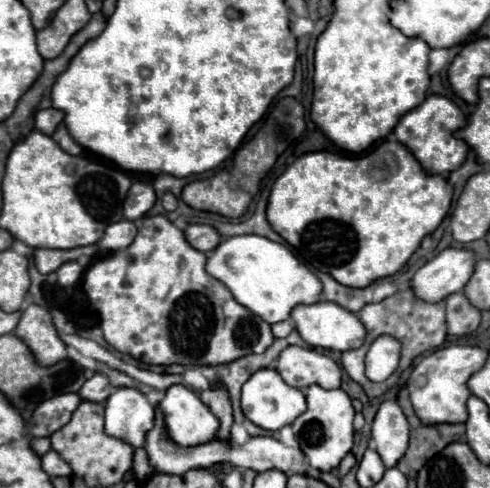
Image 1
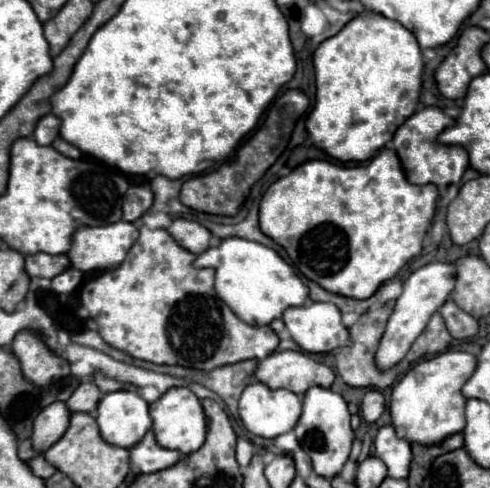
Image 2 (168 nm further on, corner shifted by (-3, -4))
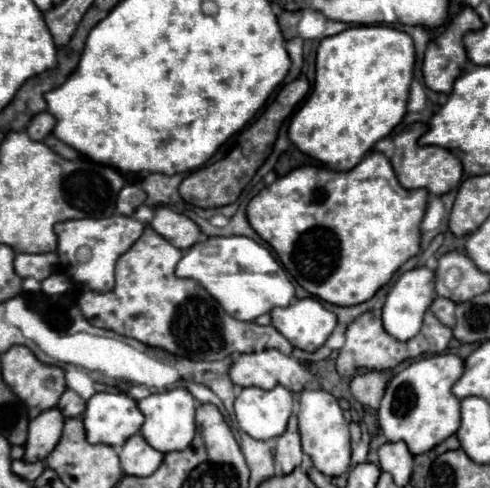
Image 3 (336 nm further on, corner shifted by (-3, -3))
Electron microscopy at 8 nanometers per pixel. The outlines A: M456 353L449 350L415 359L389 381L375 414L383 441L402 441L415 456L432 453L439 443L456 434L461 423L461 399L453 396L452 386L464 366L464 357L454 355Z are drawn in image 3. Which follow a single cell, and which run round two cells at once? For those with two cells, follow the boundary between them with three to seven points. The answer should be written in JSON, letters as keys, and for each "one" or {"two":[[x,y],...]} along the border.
{"A":"one"}

